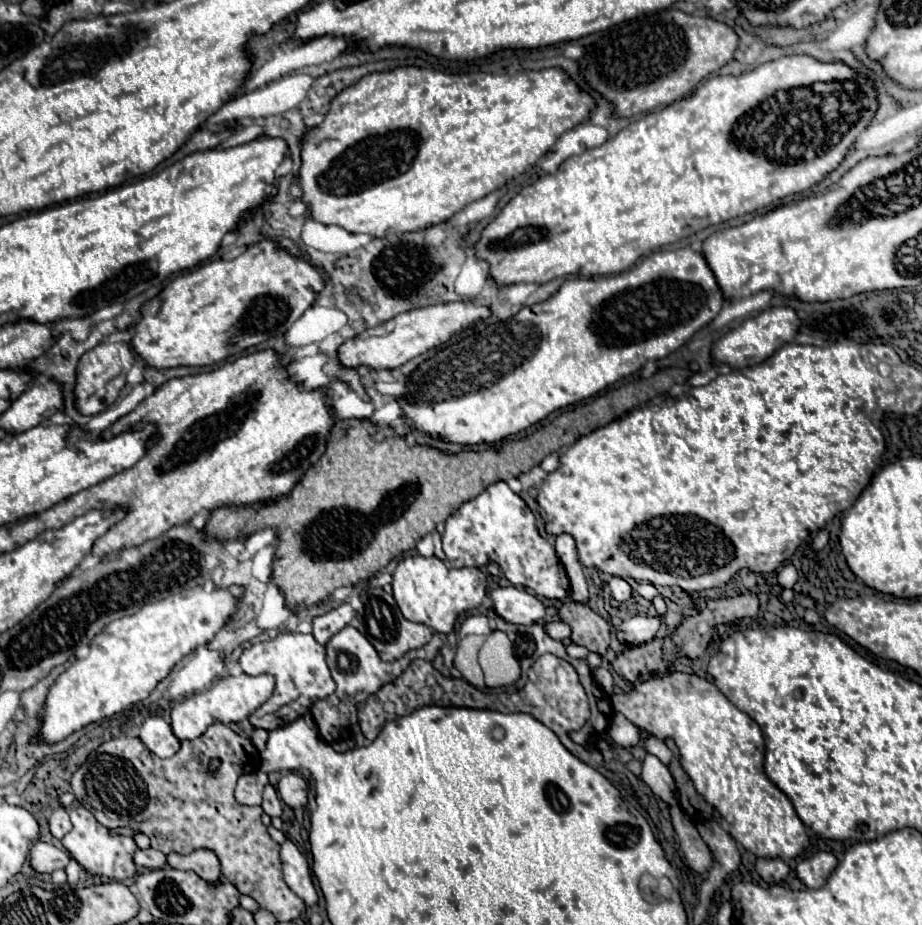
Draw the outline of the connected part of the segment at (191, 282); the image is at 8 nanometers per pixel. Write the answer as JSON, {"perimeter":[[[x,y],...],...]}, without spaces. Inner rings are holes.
{"perimeter":[[[261,240],[249,246],[235,260],[213,260],[171,280],[155,298],[141,306],[141,320],[133,326],[135,334],[129,340],[129,346],[137,360],[143,360],[145,366],[157,370],[177,366],[211,366],[231,356],[241,356],[247,348],[287,332],[311,306],[315,292],[323,286],[325,284],[315,266],[293,258],[273,240]]]}

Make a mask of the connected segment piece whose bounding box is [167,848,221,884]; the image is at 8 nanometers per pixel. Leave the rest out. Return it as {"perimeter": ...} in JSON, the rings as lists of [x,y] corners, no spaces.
{"perimeter":[[[199,848],[197,852],[189,852],[183,856],[169,854],[167,862],[171,868],[177,868],[177,870],[193,870],[211,884],[219,882],[219,876],[221,876],[219,858],[213,854],[213,850],[207,850],[207,848]]]}

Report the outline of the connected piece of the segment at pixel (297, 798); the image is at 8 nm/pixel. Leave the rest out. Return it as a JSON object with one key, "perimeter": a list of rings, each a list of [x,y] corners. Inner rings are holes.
{"perimeter":[[[287,772],[279,780],[279,794],[283,802],[291,808],[303,808],[307,804],[307,784],[295,772]]]}

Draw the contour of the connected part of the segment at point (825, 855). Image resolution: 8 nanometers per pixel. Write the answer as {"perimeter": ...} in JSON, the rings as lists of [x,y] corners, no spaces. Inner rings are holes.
{"perimeter":[[[817,852],[811,858],[805,858],[797,866],[797,876],[807,888],[821,888],[825,886],[825,880],[829,874],[833,874],[833,868],[837,866],[837,858],[829,852]]]}

